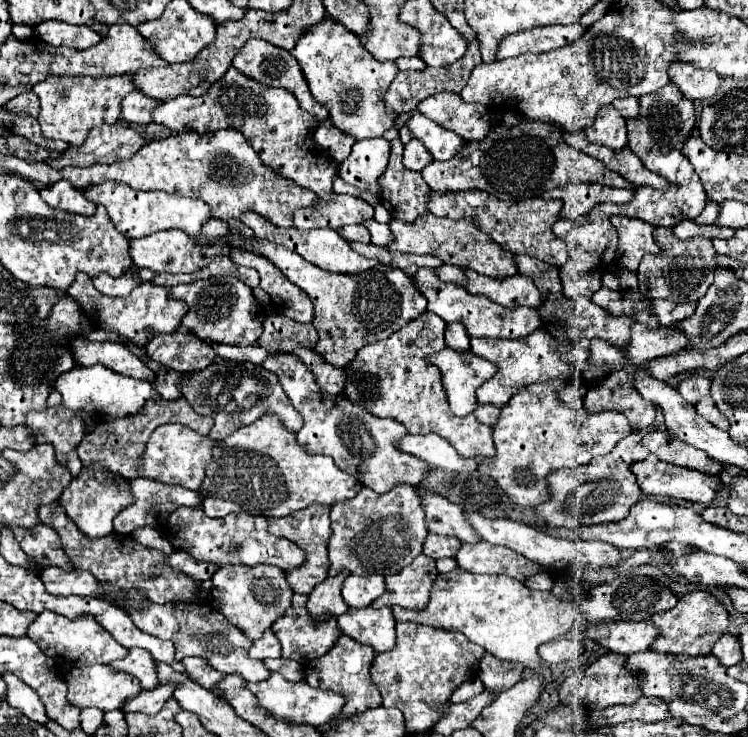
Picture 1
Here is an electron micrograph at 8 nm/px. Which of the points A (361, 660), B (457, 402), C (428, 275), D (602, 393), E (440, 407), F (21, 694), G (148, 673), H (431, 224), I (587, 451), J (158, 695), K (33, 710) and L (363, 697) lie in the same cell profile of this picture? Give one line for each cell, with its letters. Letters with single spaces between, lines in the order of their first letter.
A L
B
C
D
E
F K
G
H
I
J

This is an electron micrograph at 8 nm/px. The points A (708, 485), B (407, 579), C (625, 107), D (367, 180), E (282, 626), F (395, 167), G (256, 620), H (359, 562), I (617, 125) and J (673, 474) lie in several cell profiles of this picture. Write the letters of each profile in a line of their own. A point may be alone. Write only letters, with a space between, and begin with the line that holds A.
A J
B
C
D
E
F
G
H
I

